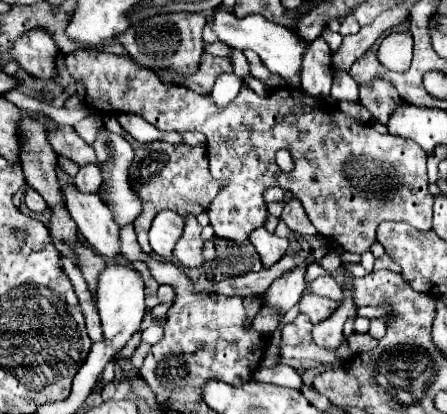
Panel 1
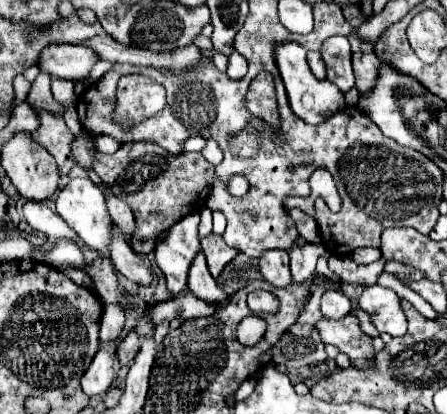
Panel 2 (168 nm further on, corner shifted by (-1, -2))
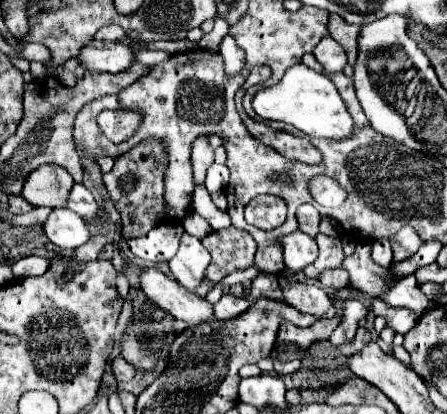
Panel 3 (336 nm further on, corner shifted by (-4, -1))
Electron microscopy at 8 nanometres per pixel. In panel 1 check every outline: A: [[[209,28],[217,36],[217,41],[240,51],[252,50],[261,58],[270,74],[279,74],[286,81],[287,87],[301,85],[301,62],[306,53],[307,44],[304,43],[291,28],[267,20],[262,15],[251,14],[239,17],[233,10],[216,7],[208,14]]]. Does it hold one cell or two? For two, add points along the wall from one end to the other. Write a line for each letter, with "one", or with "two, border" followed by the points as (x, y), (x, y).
A: one

